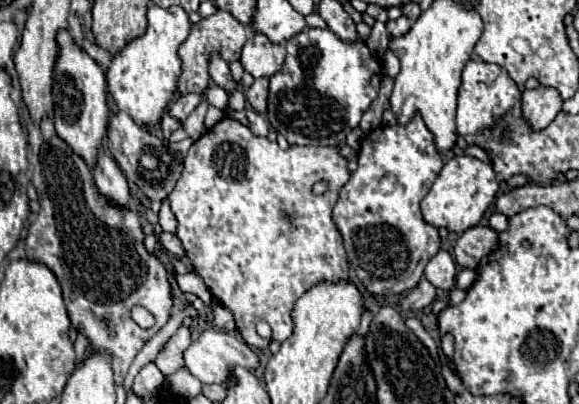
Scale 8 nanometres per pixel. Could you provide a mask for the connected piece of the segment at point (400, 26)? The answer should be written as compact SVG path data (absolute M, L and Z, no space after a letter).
M401 16L399 20L387 20L385 26L387 26L387 32L389 32L393 38L397 38L397 36L405 34L405 32L409 30L409 26L413 26L413 20L407 18L407 16Z

